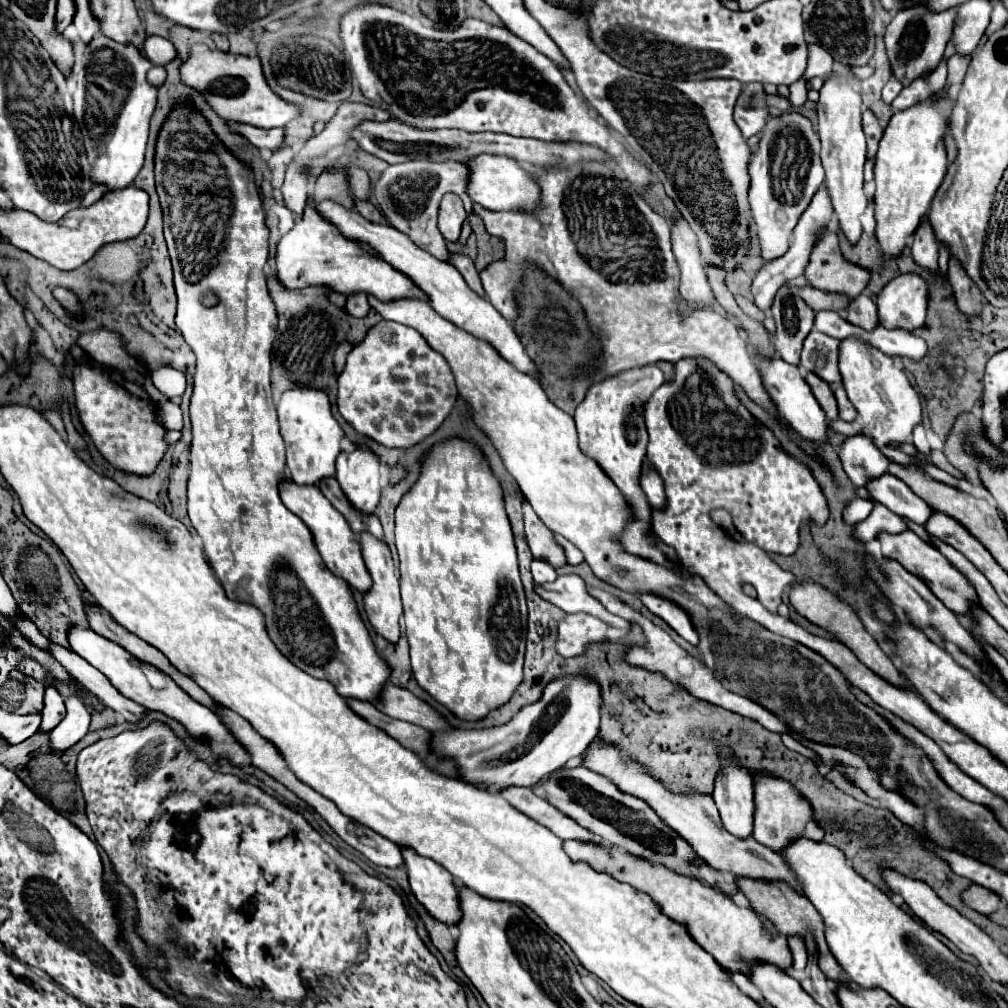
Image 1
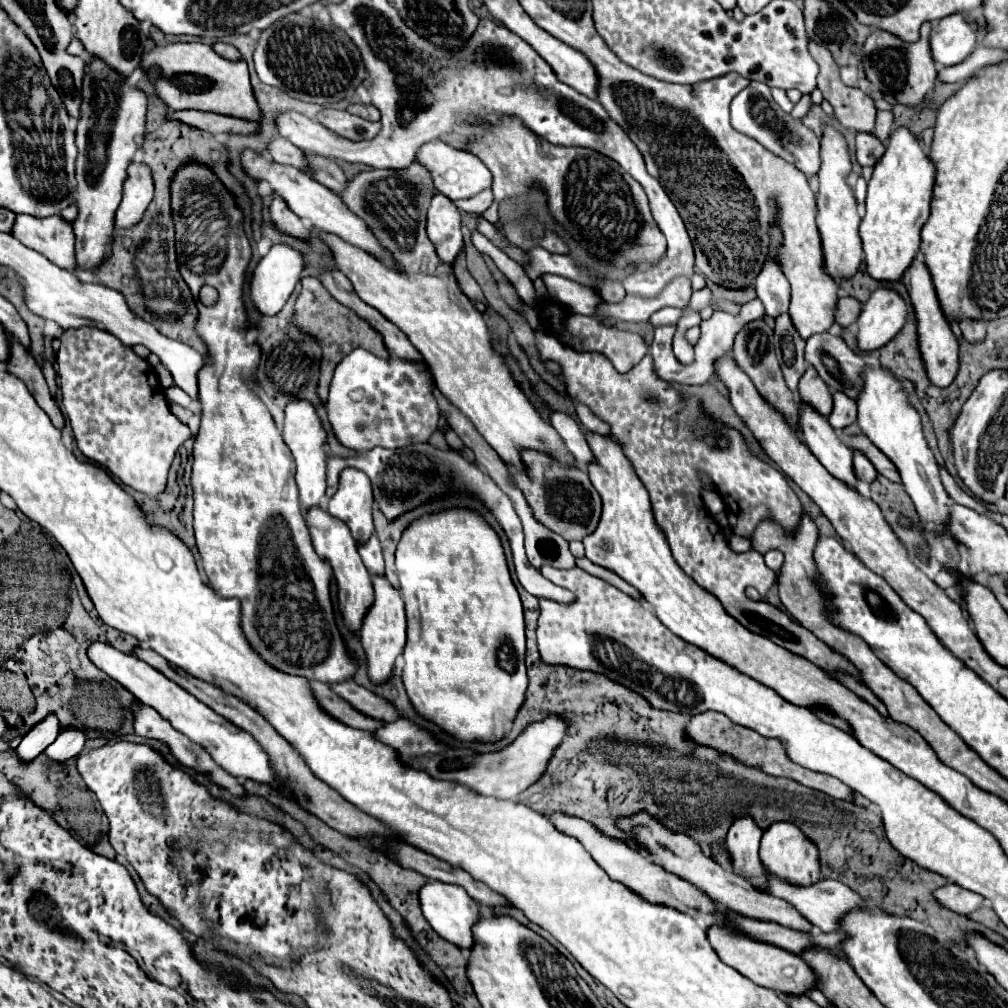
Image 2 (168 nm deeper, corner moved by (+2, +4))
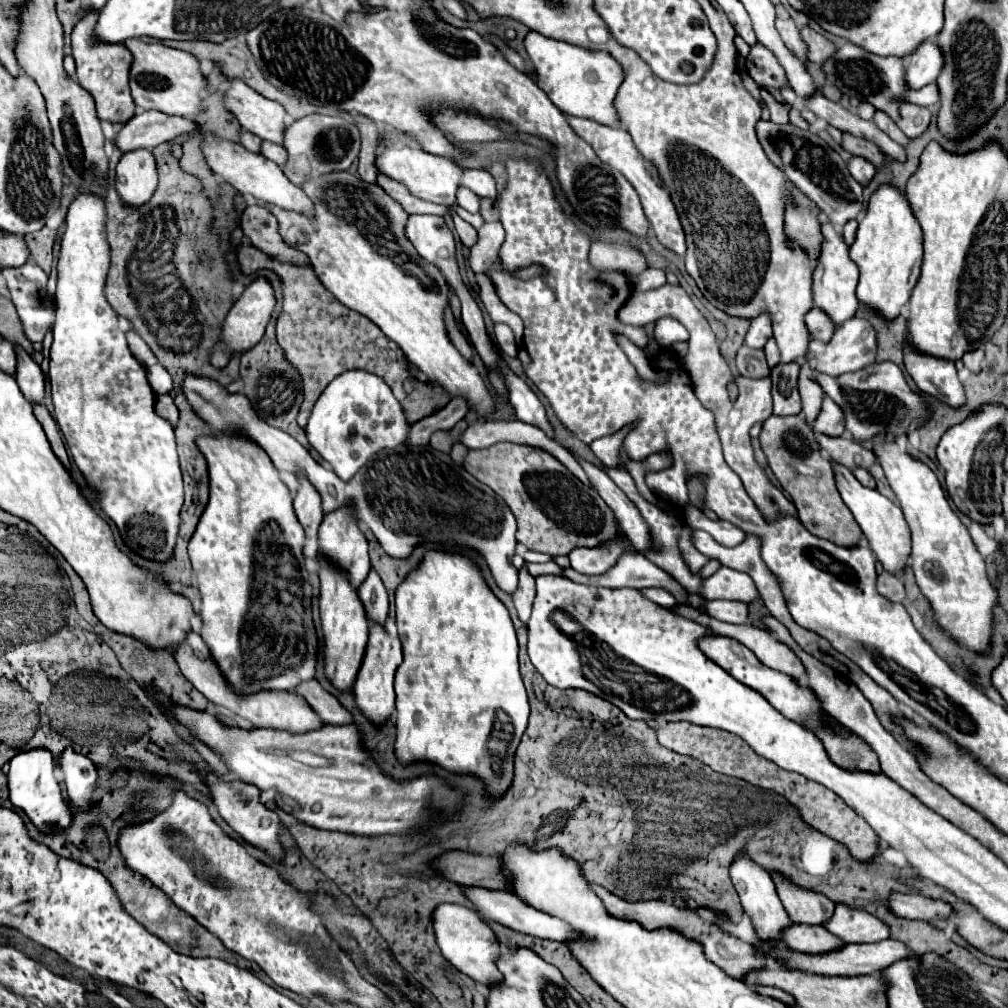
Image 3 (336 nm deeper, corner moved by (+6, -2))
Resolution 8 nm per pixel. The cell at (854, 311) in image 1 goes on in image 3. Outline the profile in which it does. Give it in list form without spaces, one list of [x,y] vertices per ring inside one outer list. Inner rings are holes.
[[[812,308],[806,316],[804,316],[804,324],[810,332],[812,340],[820,340],[820,342],[828,342],[834,334],[834,324],[828,316],[824,316],[824,312],[820,312],[820,308]]]

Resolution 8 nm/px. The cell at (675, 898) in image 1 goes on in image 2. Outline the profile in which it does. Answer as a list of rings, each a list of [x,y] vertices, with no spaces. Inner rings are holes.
[[[716,924],[708,928],[708,940],[724,964],[736,968],[740,974],[744,974],[748,980],[752,980],[758,986],[772,988],[786,994],[804,994],[816,986],[816,974],[808,968],[808,964],[804,964],[800,956],[792,956],[792,952],[784,952],[774,944],[752,940],[750,936],[738,934],[736,928],[730,930],[716,928]]]

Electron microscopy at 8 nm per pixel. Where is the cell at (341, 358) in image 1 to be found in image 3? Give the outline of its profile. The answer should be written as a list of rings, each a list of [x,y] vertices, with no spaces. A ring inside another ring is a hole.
[[[252,244],[240,246],[238,264],[242,274],[252,274],[266,268],[278,274],[282,280],[282,310],[276,320],[276,340],[284,350],[284,358],[288,358],[288,362],[296,366],[296,372],[300,374],[304,384],[304,404],[298,412],[300,428],[306,426],[312,406],[320,398],[324,388],[338,374],[348,370],[368,370],[384,378],[394,396],[402,402],[404,414],[412,424],[442,410],[450,402],[450,396],[438,382],[422,382],[420,378],[412,376],[408,370],[408,358],[396,346],[396,342],[386,338],[382,330],[368,318],[348,310],[332,292],[324,290],[310,266],[280,262],[256,250]]]

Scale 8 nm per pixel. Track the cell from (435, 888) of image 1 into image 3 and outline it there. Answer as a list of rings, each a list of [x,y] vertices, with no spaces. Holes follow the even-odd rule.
[[[442,904],[434,912],[434,932],[444,958],[454,968],[458,968],[462,974],[488,988],[500,986],[500,982],[504,980],[500,970],[496,968],[496,958],[500,958],[500,944],[492,928],[484,924],[484,918],[478,912],[458,904]]]

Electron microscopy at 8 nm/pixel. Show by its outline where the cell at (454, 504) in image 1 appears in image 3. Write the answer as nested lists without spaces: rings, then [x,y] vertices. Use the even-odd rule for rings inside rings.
[[[430,550],[430,552],[426,552],[426,558],[420,564],[420,568],[410,572],[396,590],[396,626],[398,626],[398,636],[400,636],[402,654],[404,654],[404,660],[396,672],[396,742],[394,742],[396,760],[402,766],[408,766],[414,762],[432,762],[452,774],[476,776],[484,782],[486,796],[498,800],[502,794],[508,792],[508,786],[512,786],[514,752],[526,730],[528,714],[530,714],[526,688],[524,688],[520,672],[518,672],[518,640],[516,640],[516,632],[514,632],[514,626],[512,626],[506,606],[492,594],[492,590],[486,586],[482,574],[480,574],[480,570],[468,558],[458,556],[458,554]]]

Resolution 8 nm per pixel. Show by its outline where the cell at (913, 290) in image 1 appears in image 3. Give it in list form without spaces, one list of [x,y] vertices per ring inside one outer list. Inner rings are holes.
[[[864,318],[844,322],[826,344],[826,350],[814,356],[812,366],[816,372],[840,376],[856,372],[876,358],[876,332]]]

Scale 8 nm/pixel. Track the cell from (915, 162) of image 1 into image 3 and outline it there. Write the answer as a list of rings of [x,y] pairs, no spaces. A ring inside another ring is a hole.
[[[888,184],[874,192],[868,212],[858,226],[856,240],[850,246],[850,256],[860,270],[860,282],[856,288],[858,300],[888,322],[898,318],[904,304],[912,296],[912,288],[920,276],[922,266],[920,226],[904,194]]]

